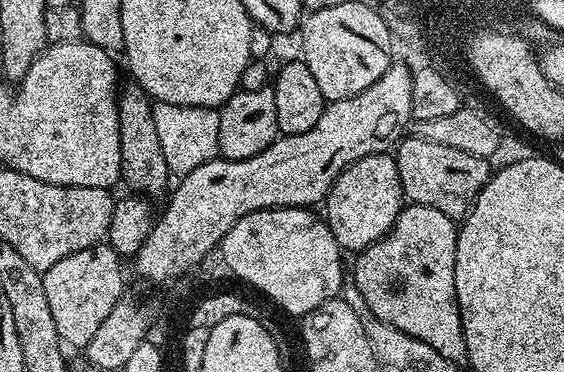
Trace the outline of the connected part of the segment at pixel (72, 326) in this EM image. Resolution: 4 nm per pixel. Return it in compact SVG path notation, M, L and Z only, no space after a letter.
M107 243L78 250L43 272L46 302L50 302L50 314L65 345L73 344L80 350L87 349L98 326L106 322L110 310L125 295L124 276L120 273L122 257Z

